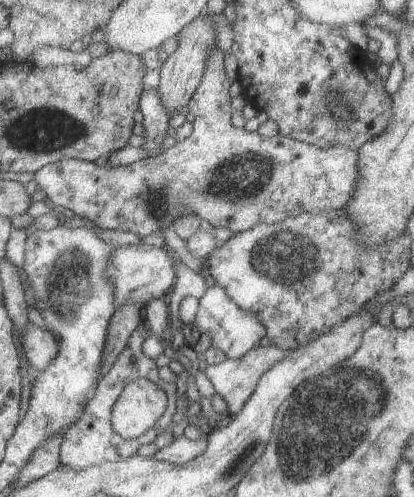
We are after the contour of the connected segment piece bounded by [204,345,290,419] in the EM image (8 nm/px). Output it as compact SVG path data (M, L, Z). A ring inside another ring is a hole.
M258 345L256 348L252 348L252 350L250 350L244 358L240 358L240 360L227 358L219 364L207 366L204 372L208 380L212 383L212 386L214 386L215 392L220 394L226 401L228 419L240 414L246 401L252 396L254 390L256 390L256 385L260 382L262 375L275 364L278 364L282 358L288 358L288 356L290 356L289 350L278 348L276 345Z

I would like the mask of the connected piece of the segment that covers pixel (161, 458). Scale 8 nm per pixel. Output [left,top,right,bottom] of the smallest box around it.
[152,436,208,466]

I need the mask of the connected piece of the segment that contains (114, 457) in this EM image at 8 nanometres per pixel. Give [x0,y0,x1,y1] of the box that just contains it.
[60,320,179,470]

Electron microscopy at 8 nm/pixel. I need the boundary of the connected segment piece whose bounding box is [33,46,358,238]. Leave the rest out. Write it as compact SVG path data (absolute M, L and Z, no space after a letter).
M214 46L206 60L200 86L187 104L194 120L188 126L187 136L178 140L175 146L163 150L158 156L115 167L103 167L82 159L48 162L35 172L33 180L46 192L47 200L54 208L68 208L100 228L134 232L141 238L164 232L176 218L188 212L196 212L215 228L226 227L235 235L259 223L282 222L282 219L298 216L303 211L320 214L344 209L358 186L357 151L348 147L320 149L280 134L264 138L256 131L235 127L230 121L233 109L228 89L231 84L224 70L224 53L220 47Z

